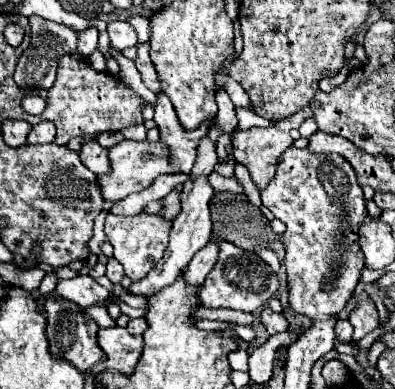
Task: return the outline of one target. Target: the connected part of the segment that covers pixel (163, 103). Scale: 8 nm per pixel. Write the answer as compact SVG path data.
M162 92L156 94L154 122L160 130L160 142L164 142L168 146L172 166L176 166L178 172L188 174L196 160L196 146L200 144L200 138L206 136L210 122L204 122L200 128L186 132L176 118L172 102Z

